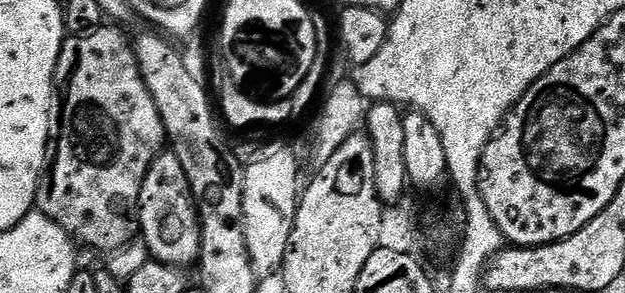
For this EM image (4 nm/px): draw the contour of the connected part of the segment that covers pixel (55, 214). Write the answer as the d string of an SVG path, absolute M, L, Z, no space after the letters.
M106 25L100 27L95 33L91 33L87 37L79 37L78 35L66 38L65 44L61 46L61 56L57 62L57 73L55 76L55 87L59 92L59 115L61 111L61 132L55 135L55 154L51 159L51 166L48 168L47 174L42 178L41 185L37 189L36 210L41 211L47 217L51 217L51 221L55 221L55 225L59 225L65 232L70 235L82 248L94 247L97 251L105 251L104 253L112 253L125 247L135 239L135 212L138 210L137 202L141 196L143 189L143 181L147 177L147 173L151 169L151 165L157 160L158 155L162 154L163 148L166 146L167 136L165 134L165 126L161 120L159 109L155 105L155 101L151 97L151 93L147 89L145 79L141 76L141 70L137 64L137 58L133 52L133 44L130 36L125 36L121 31L122 28L117 25Z

